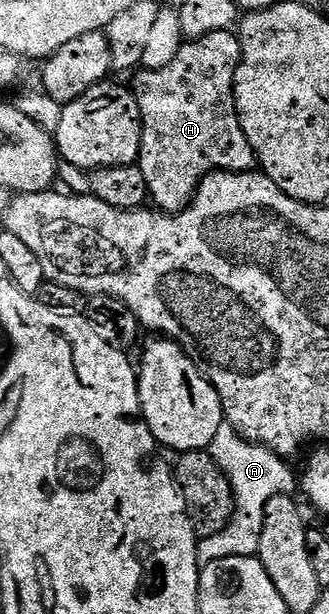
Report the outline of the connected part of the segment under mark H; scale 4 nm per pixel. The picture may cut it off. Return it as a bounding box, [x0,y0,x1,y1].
[132,30,255,214]

